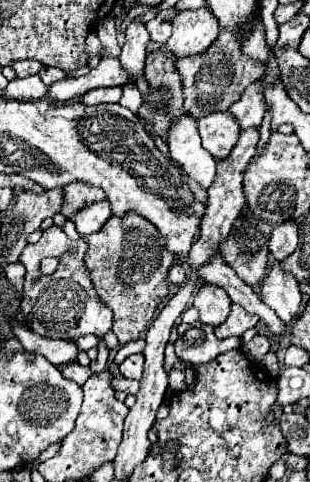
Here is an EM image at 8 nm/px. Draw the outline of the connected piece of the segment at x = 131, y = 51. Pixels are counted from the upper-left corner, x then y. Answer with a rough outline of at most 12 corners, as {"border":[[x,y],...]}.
{"border":[[134,19],[126,29],[120,55],[128,75],[126,85],[136,85],[144,75],[150,35]]}

